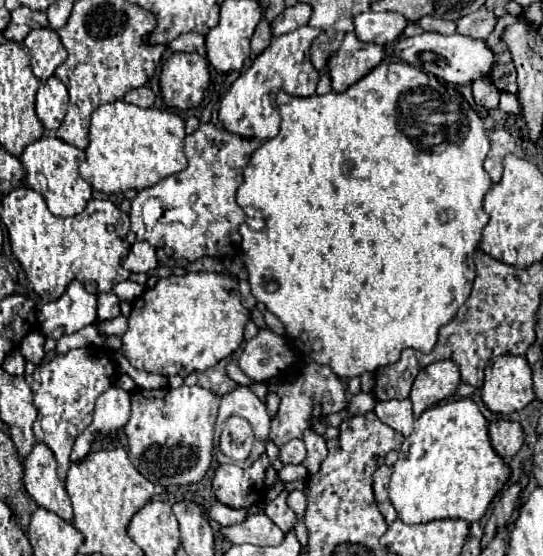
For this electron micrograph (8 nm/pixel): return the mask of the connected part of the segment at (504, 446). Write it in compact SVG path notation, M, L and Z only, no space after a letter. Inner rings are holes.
M494 420L494 422L490 422L488 434L490 434L494 450L504 460L512 458L520 450L520 446L524 442L522 426L518 422L514 422L514 420Z

